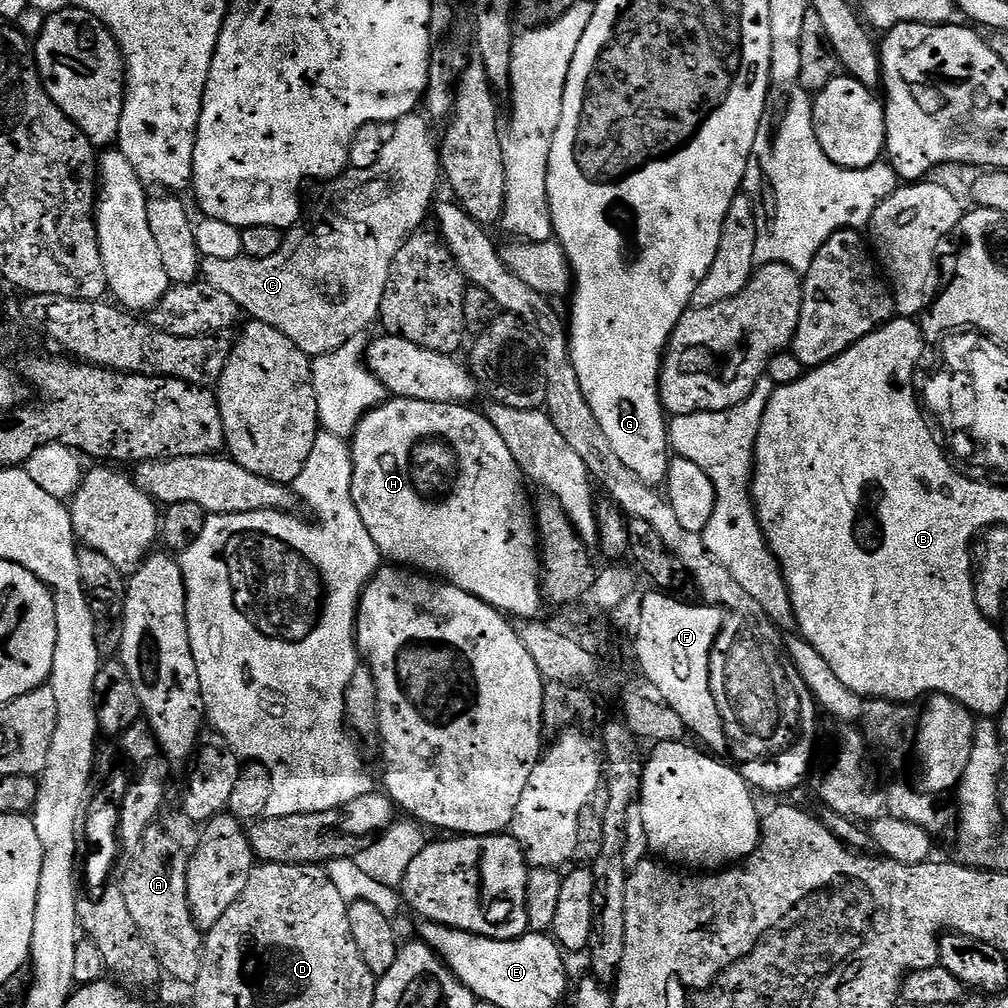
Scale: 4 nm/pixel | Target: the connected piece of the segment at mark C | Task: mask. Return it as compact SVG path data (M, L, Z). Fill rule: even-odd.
M424 114L403 116L401 120L395 121L387 133L382 146L382 155L378 158L378 162L374 162L374 166L370 166L366 170L352 168L331 181L325 187L328 189L325 190L324 197L321 198L320 205L316 208L316 213L309 220L307 217L303 222L287 229L282 242L282 250L278 250L278 254L273 254L271 258L262 258L261 260L255 260L246 255L238 258L203 258L200 265L200 276L203 283L214 286L214 290L223 290L229 298L234 298L234 302L238 302L240 311L245 317L266 322L266 326L274 326L274 330L286 334L286 338L290 338L290 342L294 342L294 346L298 346L298 350L302 350L310 358L325 356L339 348L347 349L350 338L364 336L367 333L367 328L372 323L375 325L379 321L382 294L386 294L386 282L390 278L390 266L394 262L400 247L408 241L409 236L413 232L421 231L423 224L420 223L427 216L429 219L430 209L437 199L436 187L442 184L442 169L440 166L438 140L437 137L432 137L431 127L433 128L433 125L430 123L427 115Z

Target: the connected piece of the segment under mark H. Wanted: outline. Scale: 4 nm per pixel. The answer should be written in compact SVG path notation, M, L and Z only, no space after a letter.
M389 398L376 408L372 408L360 420L360 425L350 437L350 449L353 460L353 502L366 530L374 540L385 561L396 566L407 566L412 570L423 570L433 577L466 590L466 594L476 596L492 608L497 608L509 617L520 616L521 621L535 620L540 616L540 596L542 597L542 565L538 555L538 537L534 519L533 505L528 505L526 481L520 467L514 462L514 454L510 454L510 446L494 430L491 420L483 411L475 412L475 407L462 404L439 404L438 402L422 402L421 400L401 400Z

